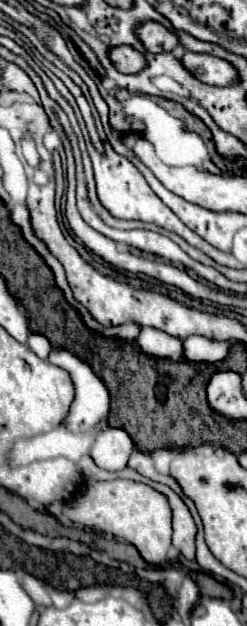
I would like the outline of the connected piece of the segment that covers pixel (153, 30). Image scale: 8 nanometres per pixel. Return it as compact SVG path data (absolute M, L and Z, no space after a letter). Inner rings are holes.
M146 22L138 28L138 38L148 52L172 52L178 46L178 36L158 22Z

